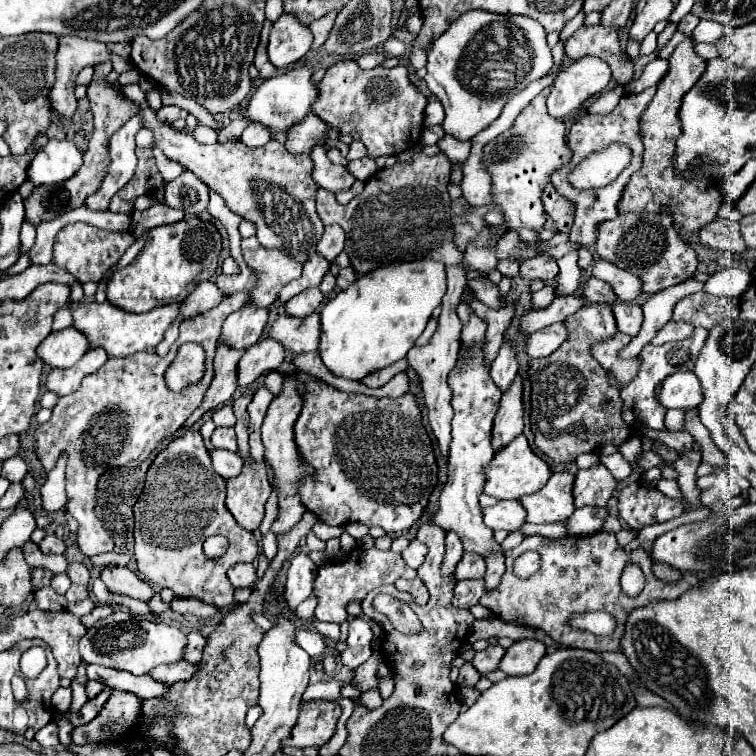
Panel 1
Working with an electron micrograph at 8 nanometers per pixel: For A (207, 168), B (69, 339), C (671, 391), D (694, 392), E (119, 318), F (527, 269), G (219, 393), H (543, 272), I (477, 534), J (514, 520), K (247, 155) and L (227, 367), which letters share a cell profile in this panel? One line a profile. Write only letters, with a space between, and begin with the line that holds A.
A K
B
C D
E
F H
G L
I
J

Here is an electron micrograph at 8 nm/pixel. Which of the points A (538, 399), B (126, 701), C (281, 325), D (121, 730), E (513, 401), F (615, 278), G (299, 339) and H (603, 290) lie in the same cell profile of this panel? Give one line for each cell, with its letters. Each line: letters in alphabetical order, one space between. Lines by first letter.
A
B D
C G
E
F
H

